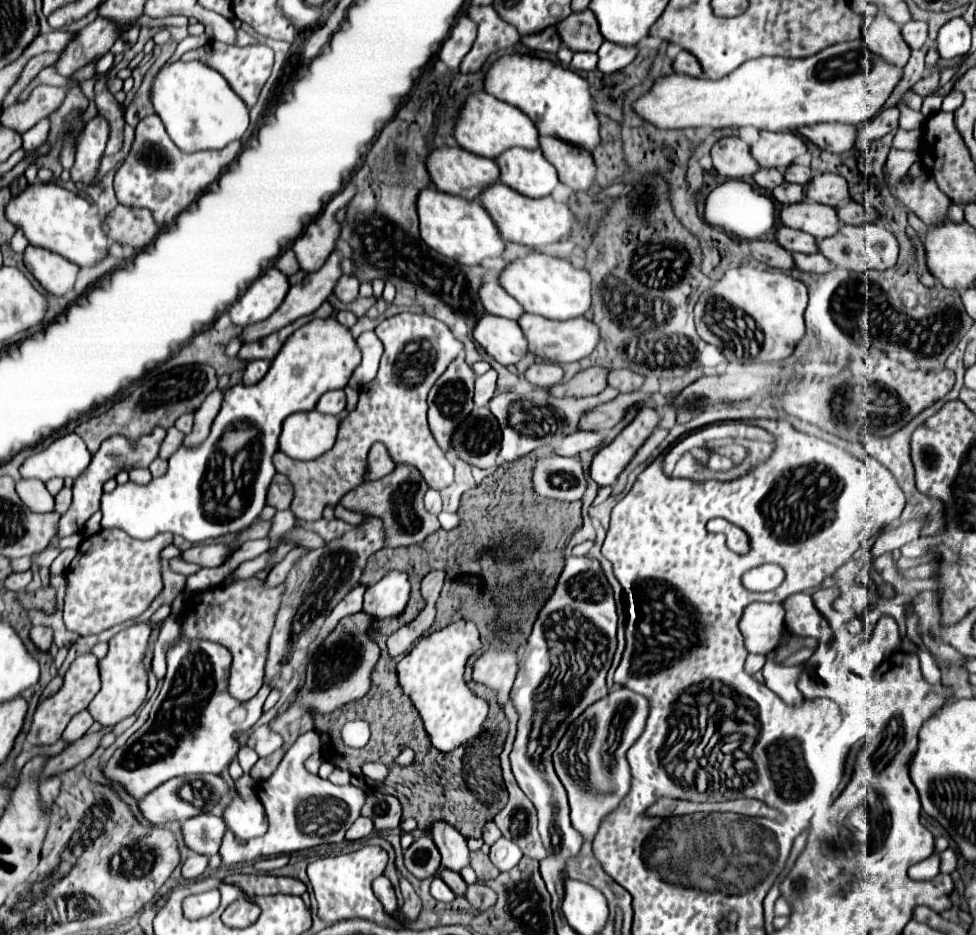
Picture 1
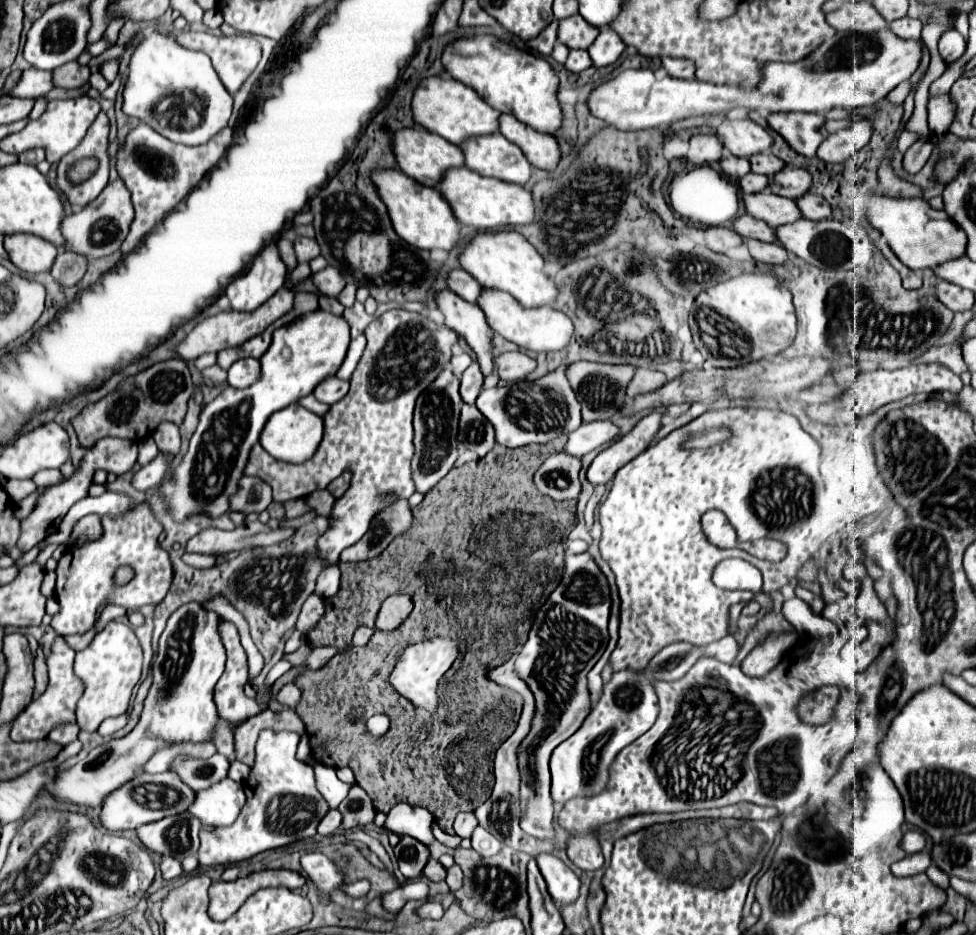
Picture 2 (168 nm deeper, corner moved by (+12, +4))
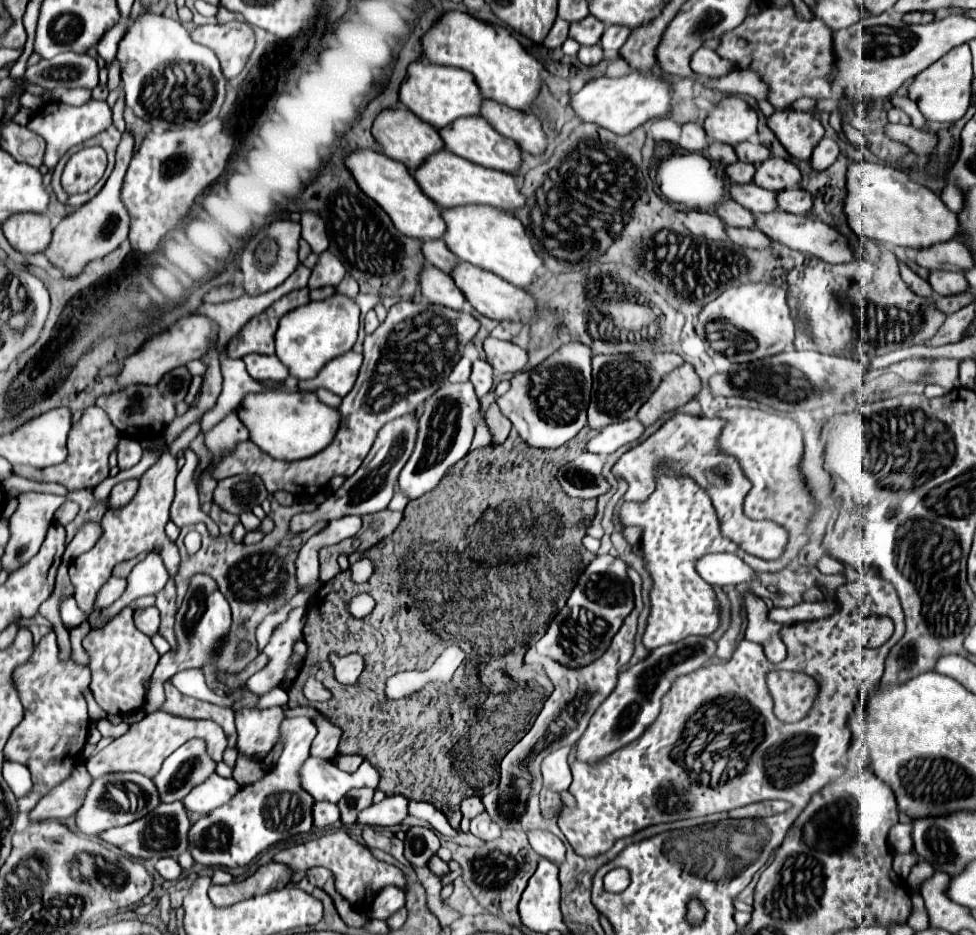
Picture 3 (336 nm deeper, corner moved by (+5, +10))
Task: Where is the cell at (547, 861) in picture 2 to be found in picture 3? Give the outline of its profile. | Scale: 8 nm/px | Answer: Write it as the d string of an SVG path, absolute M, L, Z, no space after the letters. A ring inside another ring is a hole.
M531 831L529 833L529 843L535 853L541 857L549 859L555 865L561 865L565 861L565 845L559 837L555 837L549 831Z

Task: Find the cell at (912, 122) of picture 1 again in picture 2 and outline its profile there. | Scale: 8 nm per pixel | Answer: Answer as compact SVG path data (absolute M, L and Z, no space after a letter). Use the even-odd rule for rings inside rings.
M888 159L882 161L880 171L878 171L878 177L880 177L880 185L882 185L884 193L890 195L890 197L918 197L918 195L922 197L920 187L904 181L900 177L896 177L896 173L888 165Z

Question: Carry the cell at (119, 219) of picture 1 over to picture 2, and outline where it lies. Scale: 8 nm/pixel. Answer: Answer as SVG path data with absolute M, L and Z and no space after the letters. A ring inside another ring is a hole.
M114 179L80 213L72 213L72 215L64 217L64 221L60 225L60 231L64 233L62 247L64 247L64 251L78 253L86 259L98 259L98 257L112 255L114 251L120 249L122 241L126 239L132 219L134 219L134 207L130 201L130 193L128 193L126 185L122 183L122 179Z

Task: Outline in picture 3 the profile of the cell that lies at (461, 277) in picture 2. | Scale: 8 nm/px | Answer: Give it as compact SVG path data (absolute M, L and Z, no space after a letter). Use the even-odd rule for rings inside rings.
M437 239L437 241L425 241L425 243L423 243L423 255L425 255L425 259L427 259L433 267L441 269L441 271L447 273L447 275L451 275L453 269L461 263L461 261L447 249L447 245L445 245L441 239Z

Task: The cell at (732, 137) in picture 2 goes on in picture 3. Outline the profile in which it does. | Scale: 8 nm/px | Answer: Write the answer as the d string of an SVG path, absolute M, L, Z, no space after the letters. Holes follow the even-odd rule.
M725 97L715 111L711 111L703 123L707 135L713 141L739 145L743 141L759 141L757 111L739 97Z

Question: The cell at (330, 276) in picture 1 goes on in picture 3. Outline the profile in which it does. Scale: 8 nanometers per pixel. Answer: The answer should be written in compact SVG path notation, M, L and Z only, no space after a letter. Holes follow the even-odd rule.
M191 315L187 319L179 319L169 331L149 339L135 355L127 357L125 367L119 375L119 385L127 387L131 383L155 385L167 371L187 365L193 359L201 359L209 351L209 343L217 337L217 323L207 315Z

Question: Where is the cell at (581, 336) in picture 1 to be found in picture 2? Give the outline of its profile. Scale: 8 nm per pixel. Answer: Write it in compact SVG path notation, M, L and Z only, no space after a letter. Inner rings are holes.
M482 287L476 305L482 309L482 313L488 319L488 325L498 335L502 335L504 339L516 343L522 349L530 349L530 351L560 351L570 341L572 331L574 331L572 329L572 321L564 313L560 313L560 311L548 307L548 305L522 307L512 295L508 295L504 291L498 291L498 289Z

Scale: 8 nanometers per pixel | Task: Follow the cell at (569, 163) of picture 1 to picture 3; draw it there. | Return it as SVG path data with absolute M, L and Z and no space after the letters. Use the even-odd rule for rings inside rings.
M485 99L481 115L505 137L513 139L523 151L531 155L543 155L547 149L547 135L541 121L533 113L523 113L507 105L499 105Z

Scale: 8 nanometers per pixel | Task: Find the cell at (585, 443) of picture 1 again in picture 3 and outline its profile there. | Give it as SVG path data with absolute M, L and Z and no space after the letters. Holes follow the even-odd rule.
M627 419L627 421L617 421L607 427L603 427L595 437L591 437L585 445L585 451L597 453L597 455L609 455L617 451L623 445L633 443L639 439L643 433L643 423L639 419Z

